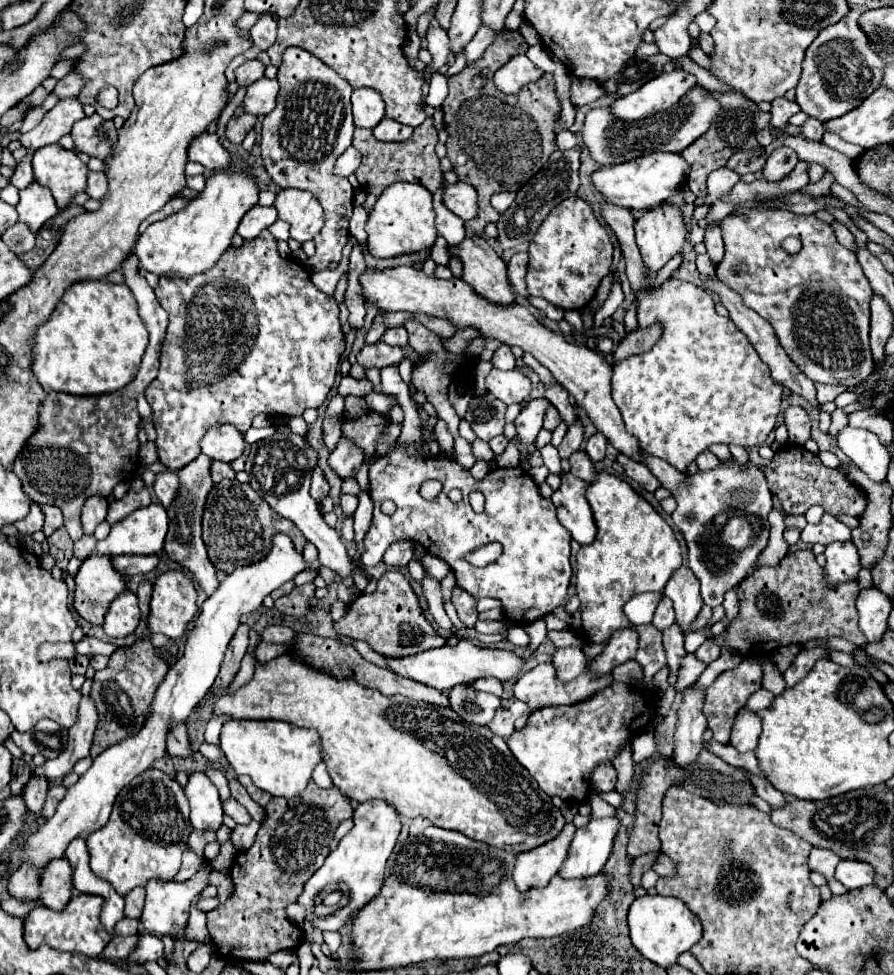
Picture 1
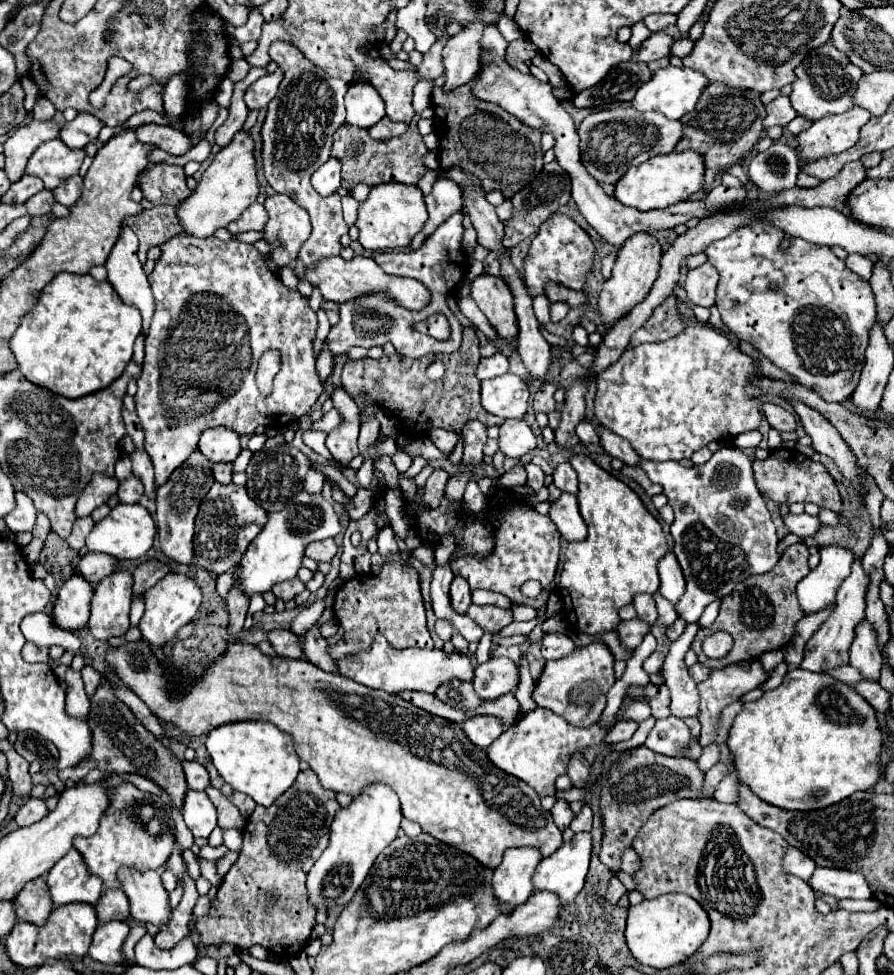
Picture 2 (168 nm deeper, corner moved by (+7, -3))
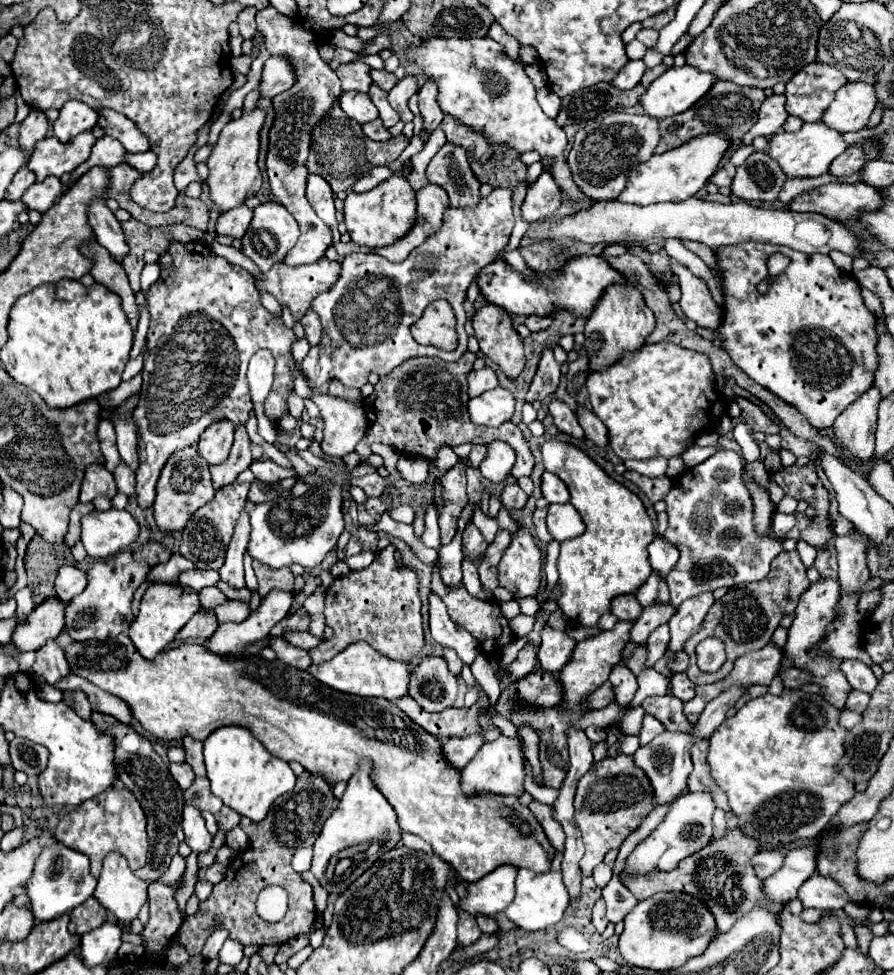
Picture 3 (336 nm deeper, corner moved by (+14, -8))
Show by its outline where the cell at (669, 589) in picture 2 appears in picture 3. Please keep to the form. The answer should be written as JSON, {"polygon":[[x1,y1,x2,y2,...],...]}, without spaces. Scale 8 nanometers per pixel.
{"polygon":[[656,535,654,541,648,545,650,553,650,565,654,571,658,571,662,577,666,577,672,569,672,565,678,561,678,549,664,537]]}

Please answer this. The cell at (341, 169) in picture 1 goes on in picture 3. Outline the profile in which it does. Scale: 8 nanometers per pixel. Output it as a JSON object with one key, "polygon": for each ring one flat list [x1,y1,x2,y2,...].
{"polygon":[[308,175,308,187,306,187,306,197,310,205,314,207,316,215,330,227,333,233,333,243,341,240,341,234,338,231,338,221,336,219,336,209,334,209,334,193,326,185,326,181,320,175]]}

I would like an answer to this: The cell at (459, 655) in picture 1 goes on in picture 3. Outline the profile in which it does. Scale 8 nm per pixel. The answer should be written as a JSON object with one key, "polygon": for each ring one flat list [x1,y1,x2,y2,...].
{"polygon":[[364,641,348,645,342,653,338,653,332,661,322,665,310,665,308,673,316,677,322,685,342,691,348,695,360,697,384,697,384,699,400,699,408,695,408,681,412,677,412,667,406,661,392,661,388,657,380,657,380,653,372,651,372,647]]}

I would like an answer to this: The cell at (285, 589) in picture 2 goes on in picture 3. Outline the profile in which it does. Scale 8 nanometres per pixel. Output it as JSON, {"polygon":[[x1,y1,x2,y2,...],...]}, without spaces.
{"polygon":[[258,561,252,563,256,579,258,579,258,593,260,597,268,595,270,589,280,589,280,591,292,591,294,585,294,575,288,567,284,569,270,569,268,565,262,565]]}

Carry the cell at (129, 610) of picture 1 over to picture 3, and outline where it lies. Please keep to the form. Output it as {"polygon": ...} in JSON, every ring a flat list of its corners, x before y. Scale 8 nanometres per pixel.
{"polygon":[[120,551,112,557,96,561,88,571,88,585,84,593,76,595,70,603,66,603,66,631,74,641,90,641,90,639,108,639,118,633,128,631,134,621,132,599,134,591,146,581,150,573,150,565,146,561,134,559,132,551]]}

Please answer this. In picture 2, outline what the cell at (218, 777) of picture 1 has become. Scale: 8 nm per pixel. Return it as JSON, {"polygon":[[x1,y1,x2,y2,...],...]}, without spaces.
{"polygon":[[183,762,183,770,185,770,185,778,191,790,205,790,209,784,209,774,207,768,199,762]]}

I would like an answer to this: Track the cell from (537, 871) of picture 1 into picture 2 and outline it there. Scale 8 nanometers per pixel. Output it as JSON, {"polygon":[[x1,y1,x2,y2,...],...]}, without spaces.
{"polygon":[[535,848,507,850,503,862,495,868,493,874,495,896,511,906,527,902,527,898,533,894,533,874,541,860,543,856]]}

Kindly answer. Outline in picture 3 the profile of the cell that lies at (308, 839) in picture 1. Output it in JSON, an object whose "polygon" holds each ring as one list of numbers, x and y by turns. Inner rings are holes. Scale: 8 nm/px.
{"polygon":[[304,771,298,775,292,793,288,791,284,797,274,801,264,821,254,823,242,817,240,827,246,831,250,847,228,865,224,881,214,885,212,895,200,903,200,911,184,919,178,931,178,941,186,947,186,951,190,955,198,955,216,925,230,931,230,937,238,939,242,945,274,945,280,941,290,941,302,933,312,933,310,929,316,919,312,887,292,869,290,859,298,847,314,845,324,821,330,817,336,805,338,801,324,777],[266,885,280,885,288,891,288,917,280,923,266,923,256,913,256,897]]}

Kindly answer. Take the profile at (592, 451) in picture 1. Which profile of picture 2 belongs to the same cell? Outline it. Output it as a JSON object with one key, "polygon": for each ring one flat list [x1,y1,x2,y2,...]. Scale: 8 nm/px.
{"polygon":[[581,422,577,426,577,436,583,444,599,444,599,436,597,436,595,428,589,422]]}

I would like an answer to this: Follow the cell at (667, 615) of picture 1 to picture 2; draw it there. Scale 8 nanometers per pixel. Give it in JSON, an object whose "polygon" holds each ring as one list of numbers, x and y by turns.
{"polygon":[[639,594,639,596,635,596,633,606,635,606,639,618,641,618,645,624,649,624,649,626,655,624,655,620,657,620,657,606,655,606,653,596,649,596,649,594]]}

